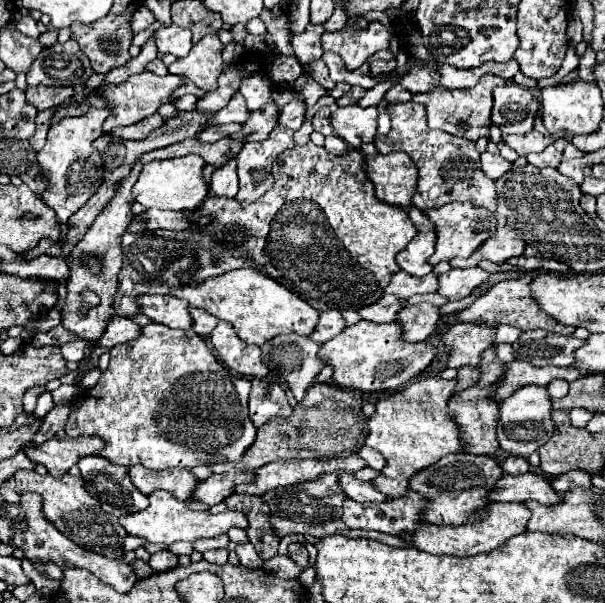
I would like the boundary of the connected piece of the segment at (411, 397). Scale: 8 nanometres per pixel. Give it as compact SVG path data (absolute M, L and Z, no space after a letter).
M429 377L413 381L401 393L379 401L377 411L367 419L371 433L367 435L365 445L377 449L387 459L381 477L377 477L373 485L387 497L403 497L405 493L409 493L411 477L417 475L421 469L427 469L445 455L463 453L463 439L459 427L447 409L449 397L455 393L455 387L455 379L447 381Z

